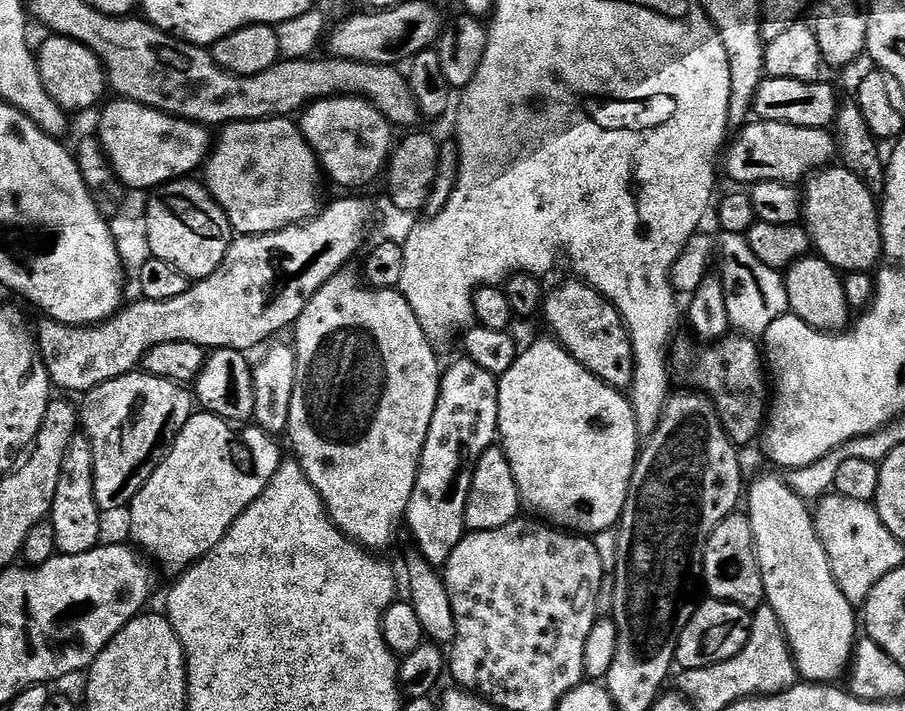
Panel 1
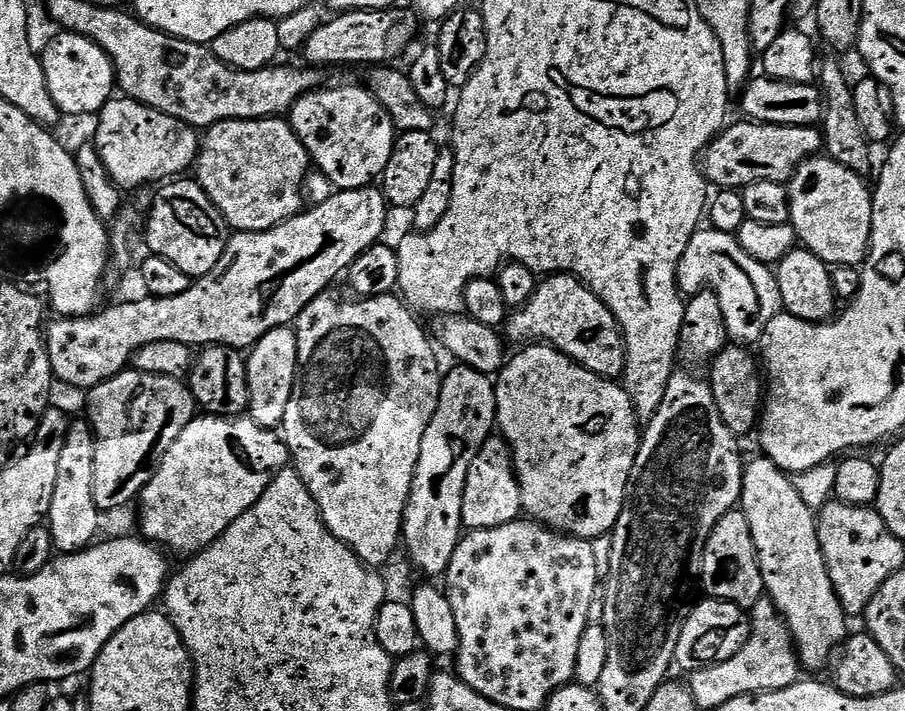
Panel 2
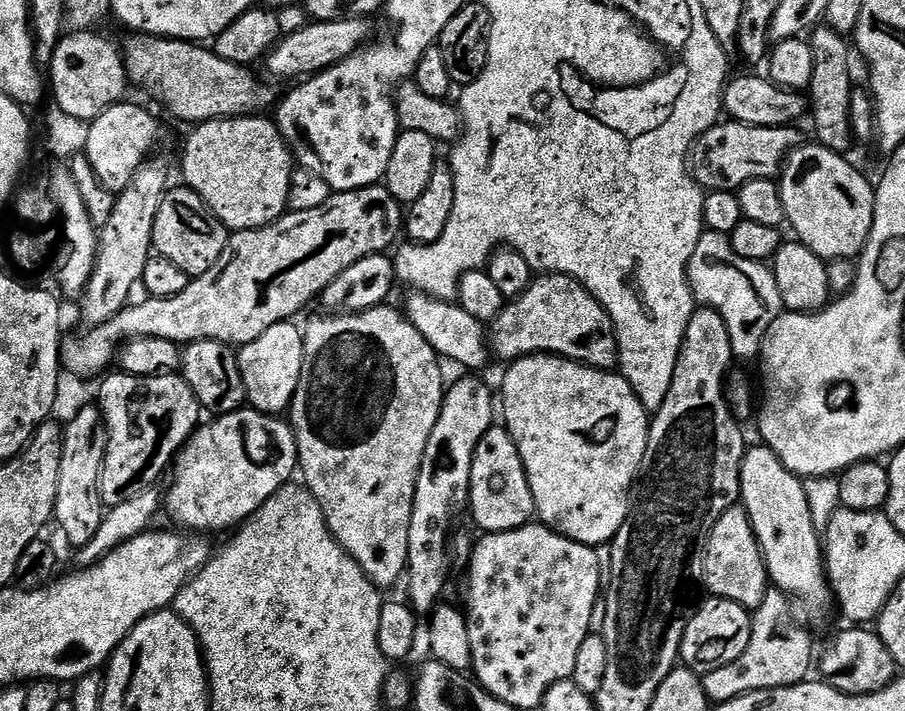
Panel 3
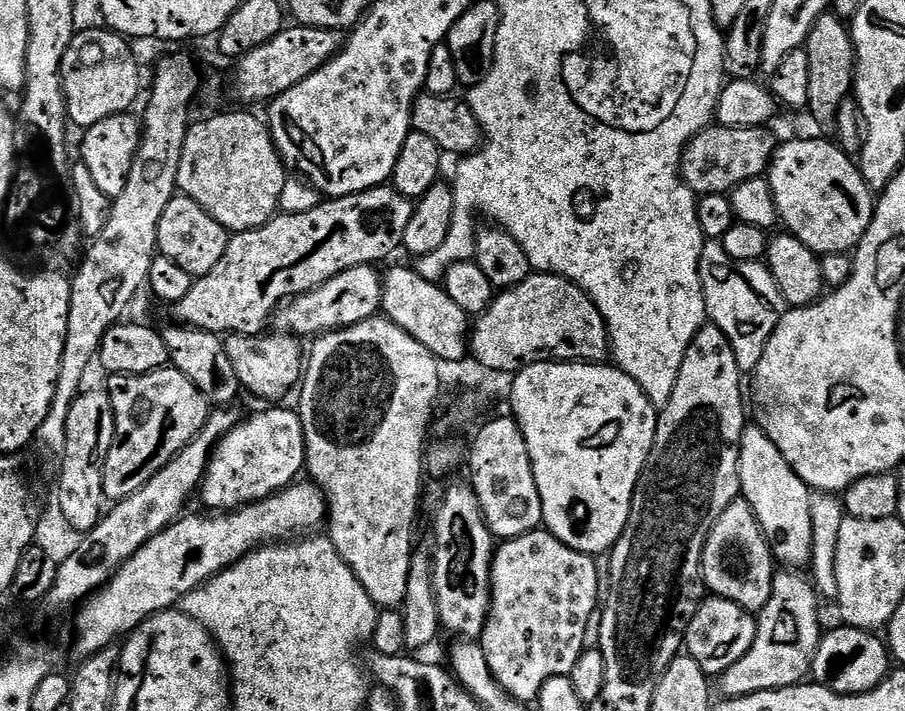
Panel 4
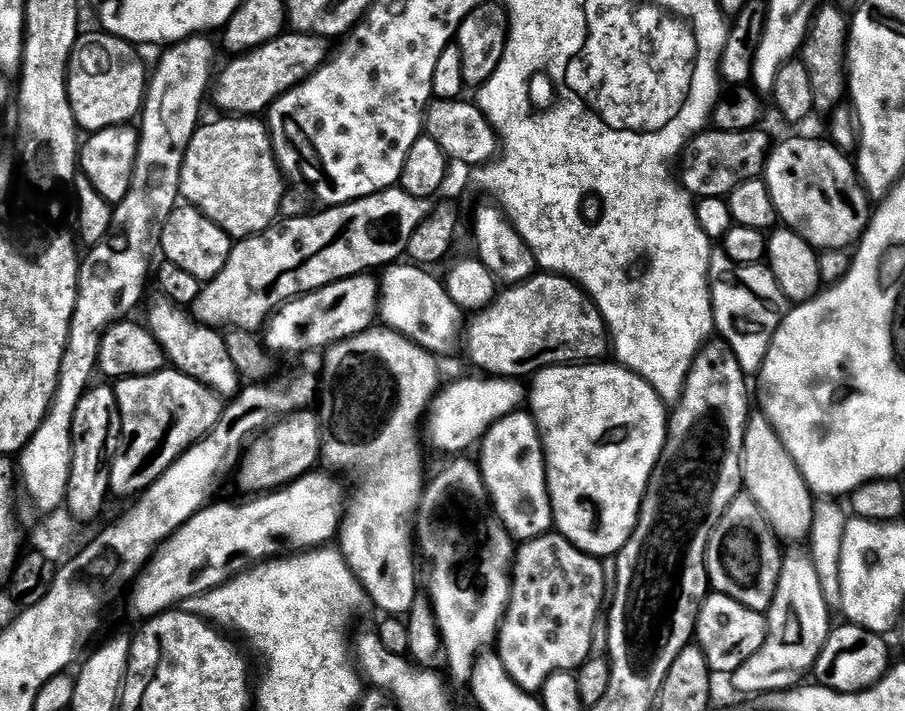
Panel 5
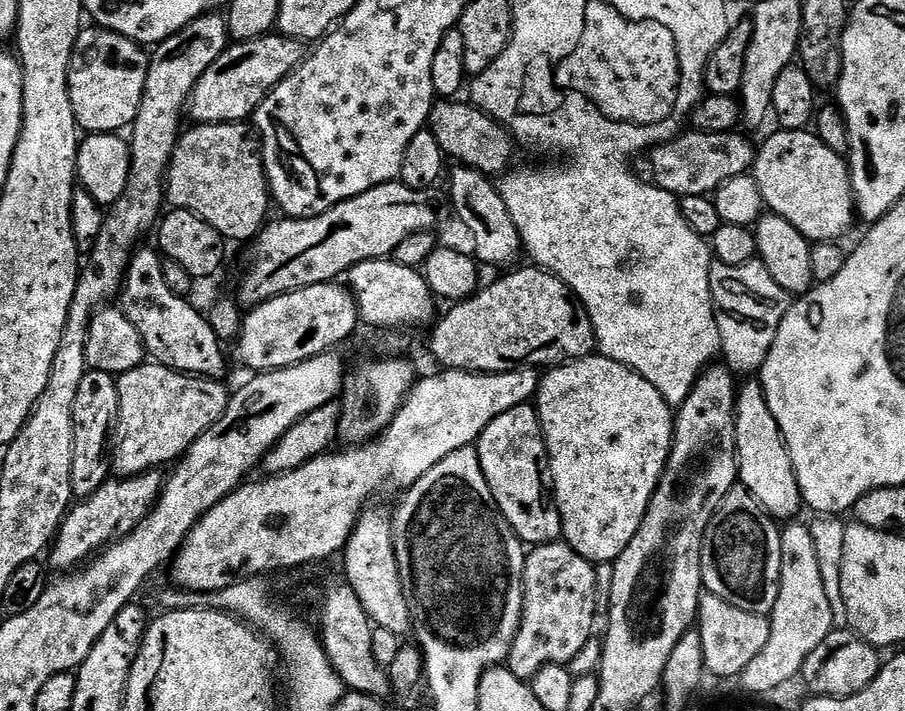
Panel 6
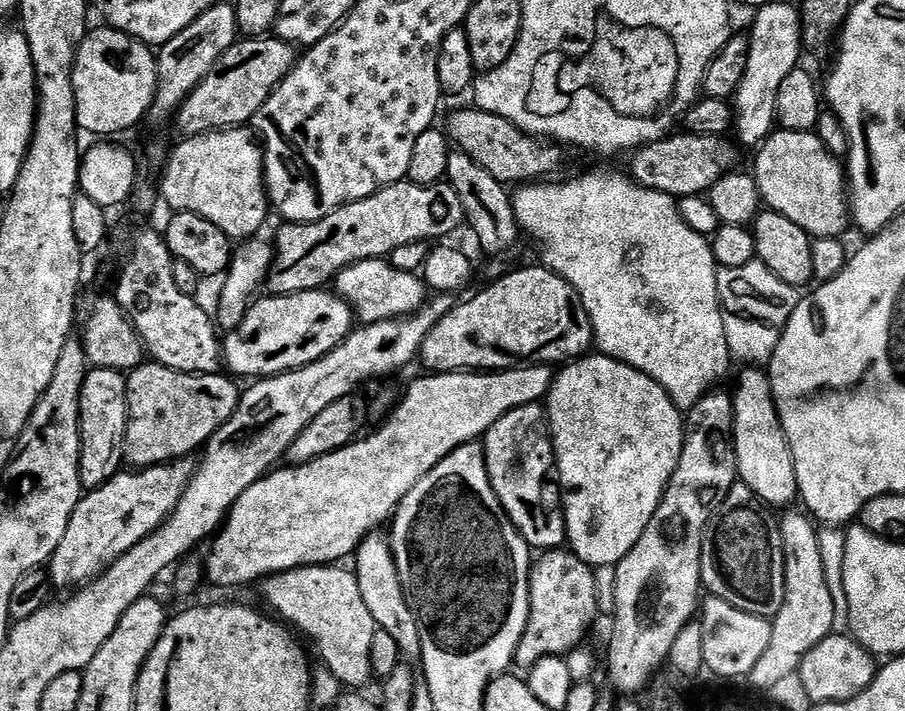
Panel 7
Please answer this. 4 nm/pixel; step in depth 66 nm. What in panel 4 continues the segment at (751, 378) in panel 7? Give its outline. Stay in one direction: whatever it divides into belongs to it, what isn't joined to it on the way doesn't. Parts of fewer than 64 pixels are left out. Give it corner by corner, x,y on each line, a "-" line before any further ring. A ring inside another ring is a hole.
759,426
745,427
740,443
740,490
743,499
750,502
754,514
764,531
764,537
772,545
772,554
784,566
807,565
812,559
812,530
814,527
814,513
810,508
811,491
802,478
786,462
782,450
774,444
772,439

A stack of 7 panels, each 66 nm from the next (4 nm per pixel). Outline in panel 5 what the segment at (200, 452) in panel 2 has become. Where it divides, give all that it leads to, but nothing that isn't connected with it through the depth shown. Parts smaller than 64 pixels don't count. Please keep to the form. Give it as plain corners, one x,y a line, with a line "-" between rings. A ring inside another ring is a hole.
299,410
277,419
263,434
257,435
247,447
238,464
240,470
240,484
244,488
256,488
257,493
264,493
291,484
293,480
304,476
305,473
317,467
316,459
321,459
320,451
320,417
315,411

